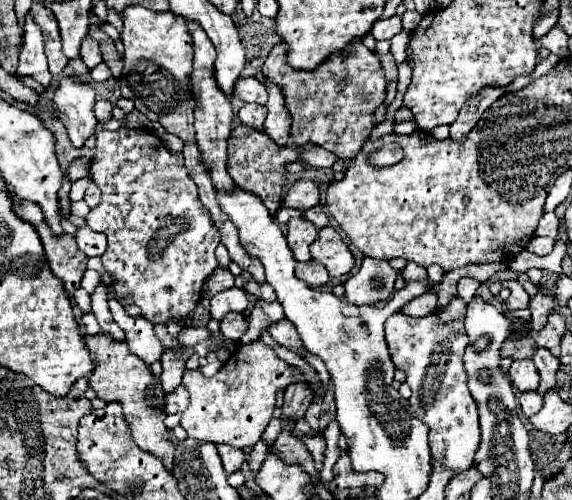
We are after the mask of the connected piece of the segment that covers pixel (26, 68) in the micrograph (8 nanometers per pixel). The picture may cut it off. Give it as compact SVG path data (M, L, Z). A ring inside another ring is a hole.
M26 17L26 33L24 33L24 47L20 51L20 65L16 71L16 77L32 77L36 83L42 83L42 87L48 87L52 81L52 75L48 71L46 55L44 55L44 39L38 29L38 25L32 21L32 17Z

